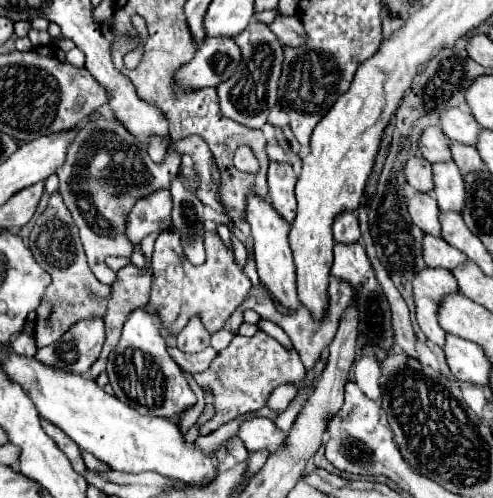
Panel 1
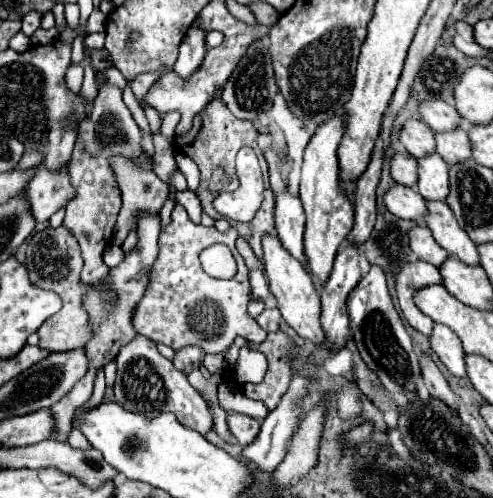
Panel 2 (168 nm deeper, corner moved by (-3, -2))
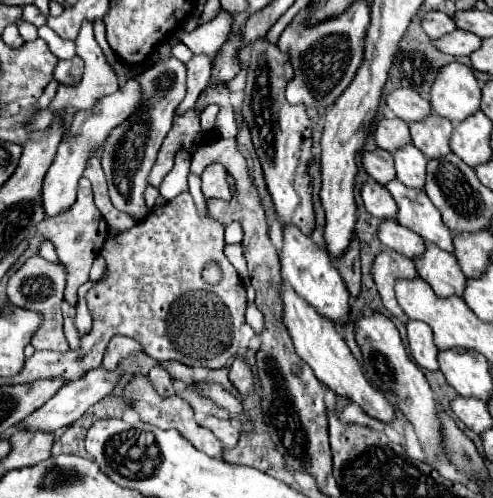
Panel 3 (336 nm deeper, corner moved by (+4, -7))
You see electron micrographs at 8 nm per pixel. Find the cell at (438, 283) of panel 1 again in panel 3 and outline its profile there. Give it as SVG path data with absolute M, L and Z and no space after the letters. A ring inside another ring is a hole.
M383 249L381 255L377 255L377 259L373 263L375 263L373 279L377 283L377 289L379 289L379 295L381 295L385 309L391 311L397 319L407 321L405 313L401 311L401 307L395 299L395 283L399 279L419 277L415 263L411 259L405 259L403 255L397 255L397 251L389 251L389 249Z

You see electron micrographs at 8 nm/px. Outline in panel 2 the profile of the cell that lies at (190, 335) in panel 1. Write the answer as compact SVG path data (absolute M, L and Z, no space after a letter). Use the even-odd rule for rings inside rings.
M184 346L174 354L174 366L176 370L190 374L192 370L200 368L200 360L202 360L202 352L196 346Z

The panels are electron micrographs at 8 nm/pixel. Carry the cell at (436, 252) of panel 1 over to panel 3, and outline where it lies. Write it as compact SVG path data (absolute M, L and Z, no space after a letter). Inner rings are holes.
M395 219L391 221L385 221L381 227L379 227L379 239L385 247L409 257L409 259L417 259L419 255L425 253L425 241L415 233L415 231L409 231L407 227L401 227Z

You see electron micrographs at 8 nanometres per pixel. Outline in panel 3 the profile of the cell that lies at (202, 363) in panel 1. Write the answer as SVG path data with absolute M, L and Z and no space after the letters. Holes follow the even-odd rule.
M117 335L111 339L101 365L103 365L103 369L115 369L119 365L119 361L123 361L131 355L137 355L137 353L145 353L145 349L135 339Z

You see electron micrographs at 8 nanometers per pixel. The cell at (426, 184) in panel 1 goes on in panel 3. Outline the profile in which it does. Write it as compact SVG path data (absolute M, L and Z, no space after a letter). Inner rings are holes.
M381 149L365 151L363 153L363 167L381 185L391 183L397 177L393 155L389 151L381 151Z

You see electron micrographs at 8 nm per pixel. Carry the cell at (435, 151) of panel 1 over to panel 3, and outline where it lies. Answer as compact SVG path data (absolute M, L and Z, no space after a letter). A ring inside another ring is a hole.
M381 119L377 123L375 141L377 141L379 149L395 153L397 149L401 149L405 145L411 145L409 125L401 119Z

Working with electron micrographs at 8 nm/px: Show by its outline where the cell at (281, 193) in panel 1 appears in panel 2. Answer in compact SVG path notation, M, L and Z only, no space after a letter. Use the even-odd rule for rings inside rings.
M282 192L276 198L276 234L282 246L298 262L302 262L302 266L306 266L304 226L306 226L306 216L302 210L300 198L294 198L292 194Z

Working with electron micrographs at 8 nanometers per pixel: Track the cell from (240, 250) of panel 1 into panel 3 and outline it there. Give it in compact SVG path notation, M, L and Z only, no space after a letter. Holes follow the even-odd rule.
M194 173L188 175L188 190L194 199L196 208L201 216L207 212L206 202L201 191L201 178Z

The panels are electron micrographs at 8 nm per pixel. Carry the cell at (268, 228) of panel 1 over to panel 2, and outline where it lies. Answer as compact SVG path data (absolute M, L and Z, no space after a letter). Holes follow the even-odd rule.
M264 236L262 246L264 246L264 272L268 278L270 290L278 300L278 310L280 310L282 318L288 322L290 328L294 328L294 332L300 338L306 338L306 340L314 342L314 346L320 346L322 342L326 342L326 334L320 324L320 314L322 314L320 294L316 292L312 276L304 270L304 266L300 262L296 262L296 258L292 258L284 250L284 246L280 244L280 240L276 236Z

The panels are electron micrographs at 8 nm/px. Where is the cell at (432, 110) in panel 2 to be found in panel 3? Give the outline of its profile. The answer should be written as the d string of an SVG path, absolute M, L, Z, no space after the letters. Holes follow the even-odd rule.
M395 89L393 93L387 95L387 107L405 123L413 123L413 121L423 121L425 117L429 117L433 113L431 103L421 97L417 91L409 91L409 89Z

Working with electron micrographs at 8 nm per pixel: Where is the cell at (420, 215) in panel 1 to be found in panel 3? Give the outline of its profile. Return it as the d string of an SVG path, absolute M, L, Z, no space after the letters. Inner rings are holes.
M367 181L361 189L361 197L363 197L363 203L365 203L365 209L385 221L385 219L395 219L397 217L397 203L393 201L393 197L389 195L389 191L375 183L375 181Z

